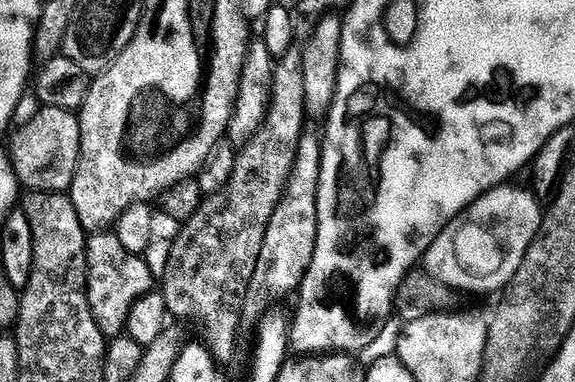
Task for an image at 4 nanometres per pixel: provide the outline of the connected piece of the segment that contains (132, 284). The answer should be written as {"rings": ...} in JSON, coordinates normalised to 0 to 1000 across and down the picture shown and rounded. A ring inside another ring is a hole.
{"rings":[[[200,607],[153,613],[153,793],[183,887],[205,885],[217,872],[235,791],[266,757],[264,707],[249,683],[245,668],[230,665],[212,644]]]}

